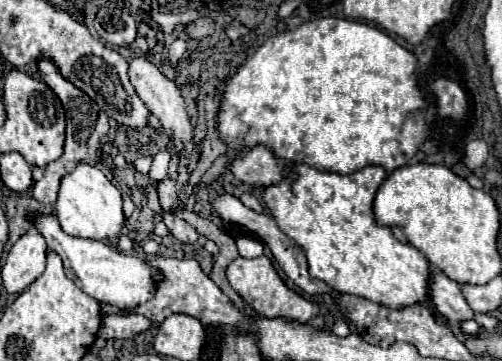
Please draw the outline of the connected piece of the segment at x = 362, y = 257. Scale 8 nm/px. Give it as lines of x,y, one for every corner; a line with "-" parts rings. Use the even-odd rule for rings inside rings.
289,165
289,169
291,169
289,179
285,179
281,185
273,185
263,191
263,203
277,221
277,225
281,227
281,231
289,235
297,245
301,245
309,261
309,273
315,279
325,281
331,289
339,293
357,295
397,311
417,303
431,301
431,293
429,293
431,265
427,257
413,245
405,245
397,241
389,227
379,225
375,221
373,201
381,183
387,179
383,167
369,165
349,175
317,171
309,165

